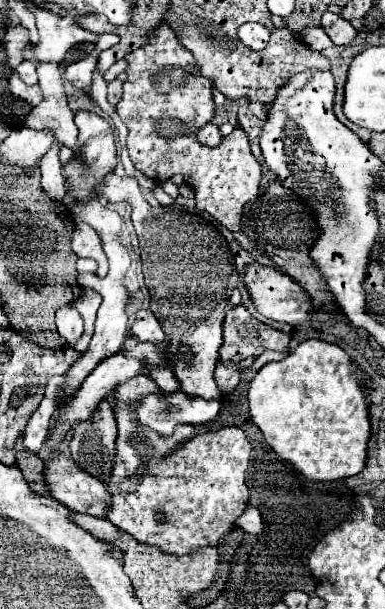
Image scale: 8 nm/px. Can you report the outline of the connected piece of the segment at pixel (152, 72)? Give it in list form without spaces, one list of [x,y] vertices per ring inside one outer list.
[[[168,24],[156,28],[148,44],[128,52],[126,62],[128,80],[116,112],[128,128],[126,148],[132,164],[156,182],[182,174],[196,194],[198,210],[206,210],[228,230],[242,232],[244,206],[258,198],[262,170],[241,128],[224,136],[216,148],[198,142],[198,128],[214,118],[214,82],[200,74],[192,52],[180,44]]]

